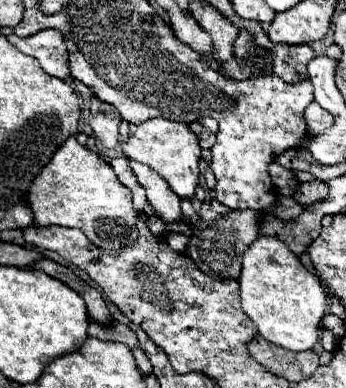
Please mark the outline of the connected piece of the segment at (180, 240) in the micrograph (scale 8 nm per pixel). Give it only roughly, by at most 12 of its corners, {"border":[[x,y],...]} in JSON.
{"border":[[170,232],[170,248],[183,252],[188,243],[185,234]]}

